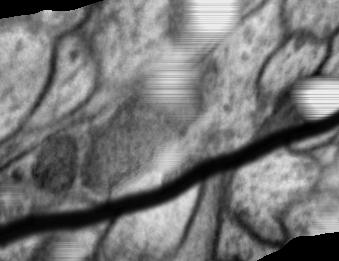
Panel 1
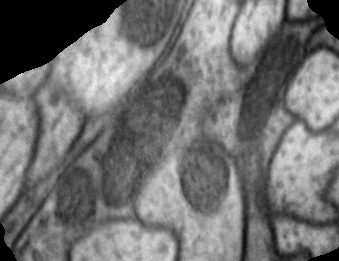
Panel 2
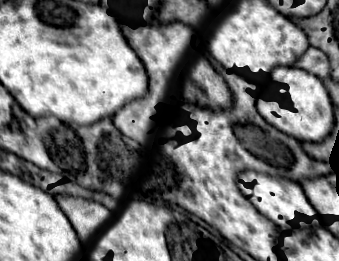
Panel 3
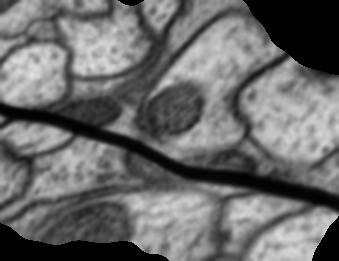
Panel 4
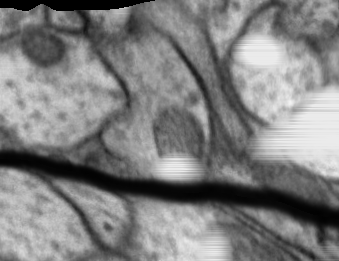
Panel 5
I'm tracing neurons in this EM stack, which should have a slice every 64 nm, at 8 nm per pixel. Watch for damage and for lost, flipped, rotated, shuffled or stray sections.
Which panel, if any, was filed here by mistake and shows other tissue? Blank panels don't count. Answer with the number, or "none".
none

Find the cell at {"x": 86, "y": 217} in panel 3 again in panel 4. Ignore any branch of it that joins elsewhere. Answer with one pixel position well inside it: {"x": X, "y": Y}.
{"x": 245, "y": 216}

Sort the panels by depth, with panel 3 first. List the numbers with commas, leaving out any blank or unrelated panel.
3, 5, 1, 2, 4

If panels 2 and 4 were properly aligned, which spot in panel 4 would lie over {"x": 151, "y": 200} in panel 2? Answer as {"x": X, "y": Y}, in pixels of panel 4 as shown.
{"x": 223, "y": 138}

